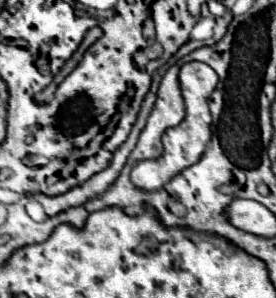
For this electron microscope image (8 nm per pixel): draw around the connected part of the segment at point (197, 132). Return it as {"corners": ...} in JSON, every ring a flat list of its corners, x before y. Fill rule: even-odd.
{"corners":[[188,62,180,68,180,88,182,88,182,98,186,102,186,120,176,126,168,128,162,134,164,142,164,156,155,160,141,161,136,165,130,174,130,180,136,188,146,190,146,192,156,192,160,190,172,178,176,176,182,168,194,164,200,154,206,150,206,144,210,142,210,108,208,108,208,98,214,92,218,84,218,74,202,62]]}

